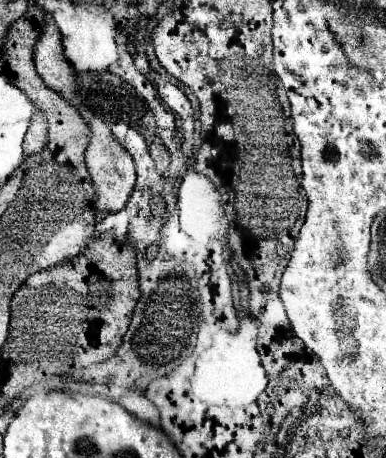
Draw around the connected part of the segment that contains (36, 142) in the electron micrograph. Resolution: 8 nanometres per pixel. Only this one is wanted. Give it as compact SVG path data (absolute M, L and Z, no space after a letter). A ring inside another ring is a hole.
M38 111L32 117L32 125L30 125L30 129L26 133L26 139L24 139L24 155L40 153L44 145L46 145L46 119Z

